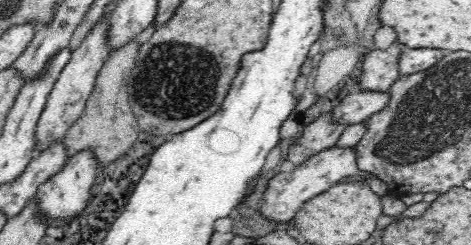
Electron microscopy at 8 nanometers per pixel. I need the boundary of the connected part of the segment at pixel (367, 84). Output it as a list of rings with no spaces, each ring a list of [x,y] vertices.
[[[391,45],[386,50],[371,51],[364,57],[361,75],[355,80],[358,91],[388,93],[394,81],[400,78],[398,59],[399,45]]]

